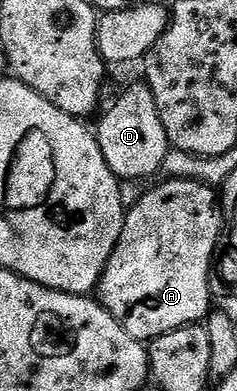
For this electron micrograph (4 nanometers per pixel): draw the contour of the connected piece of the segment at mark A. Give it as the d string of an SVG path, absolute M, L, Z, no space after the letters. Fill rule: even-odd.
M172 177L164 181L166 183L146 190L126 210L119 241L96 290L101 306L106 307L121 322L121 327L127 329L131 337L144 344L163 337L163 333L200 324L210 314L209 273L221 237L219 195L210 184Z

